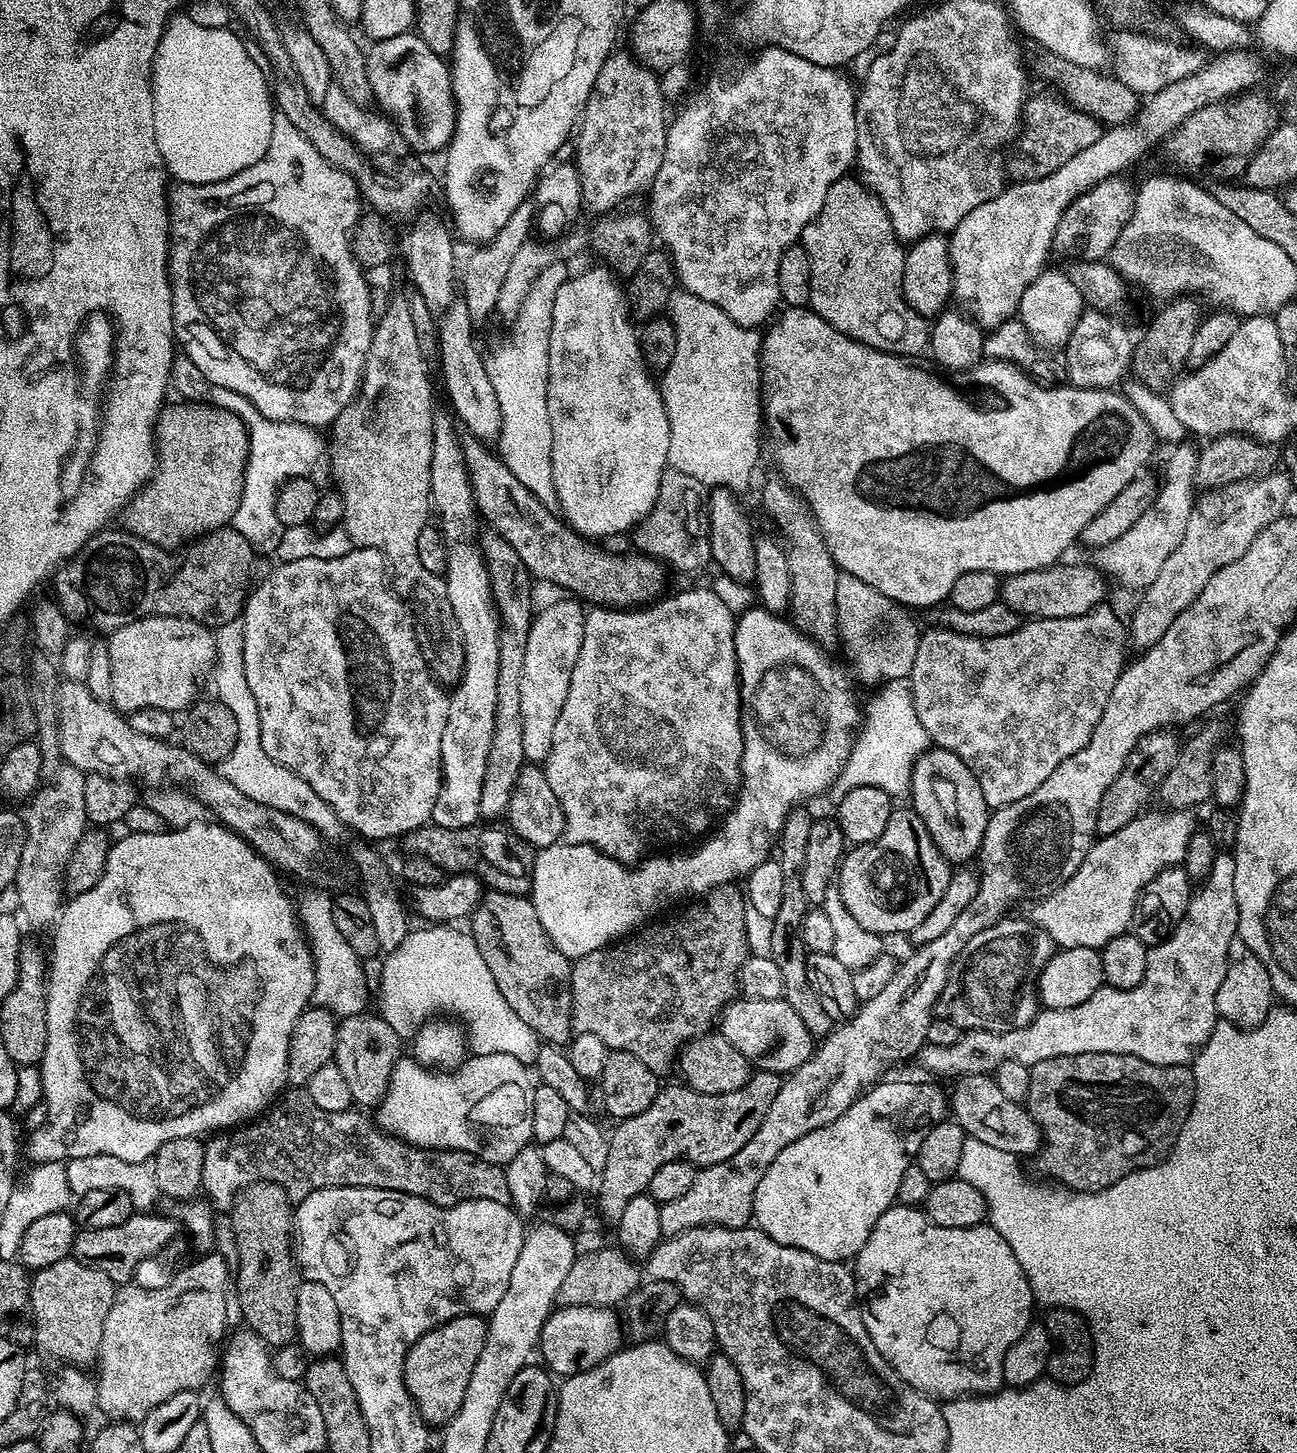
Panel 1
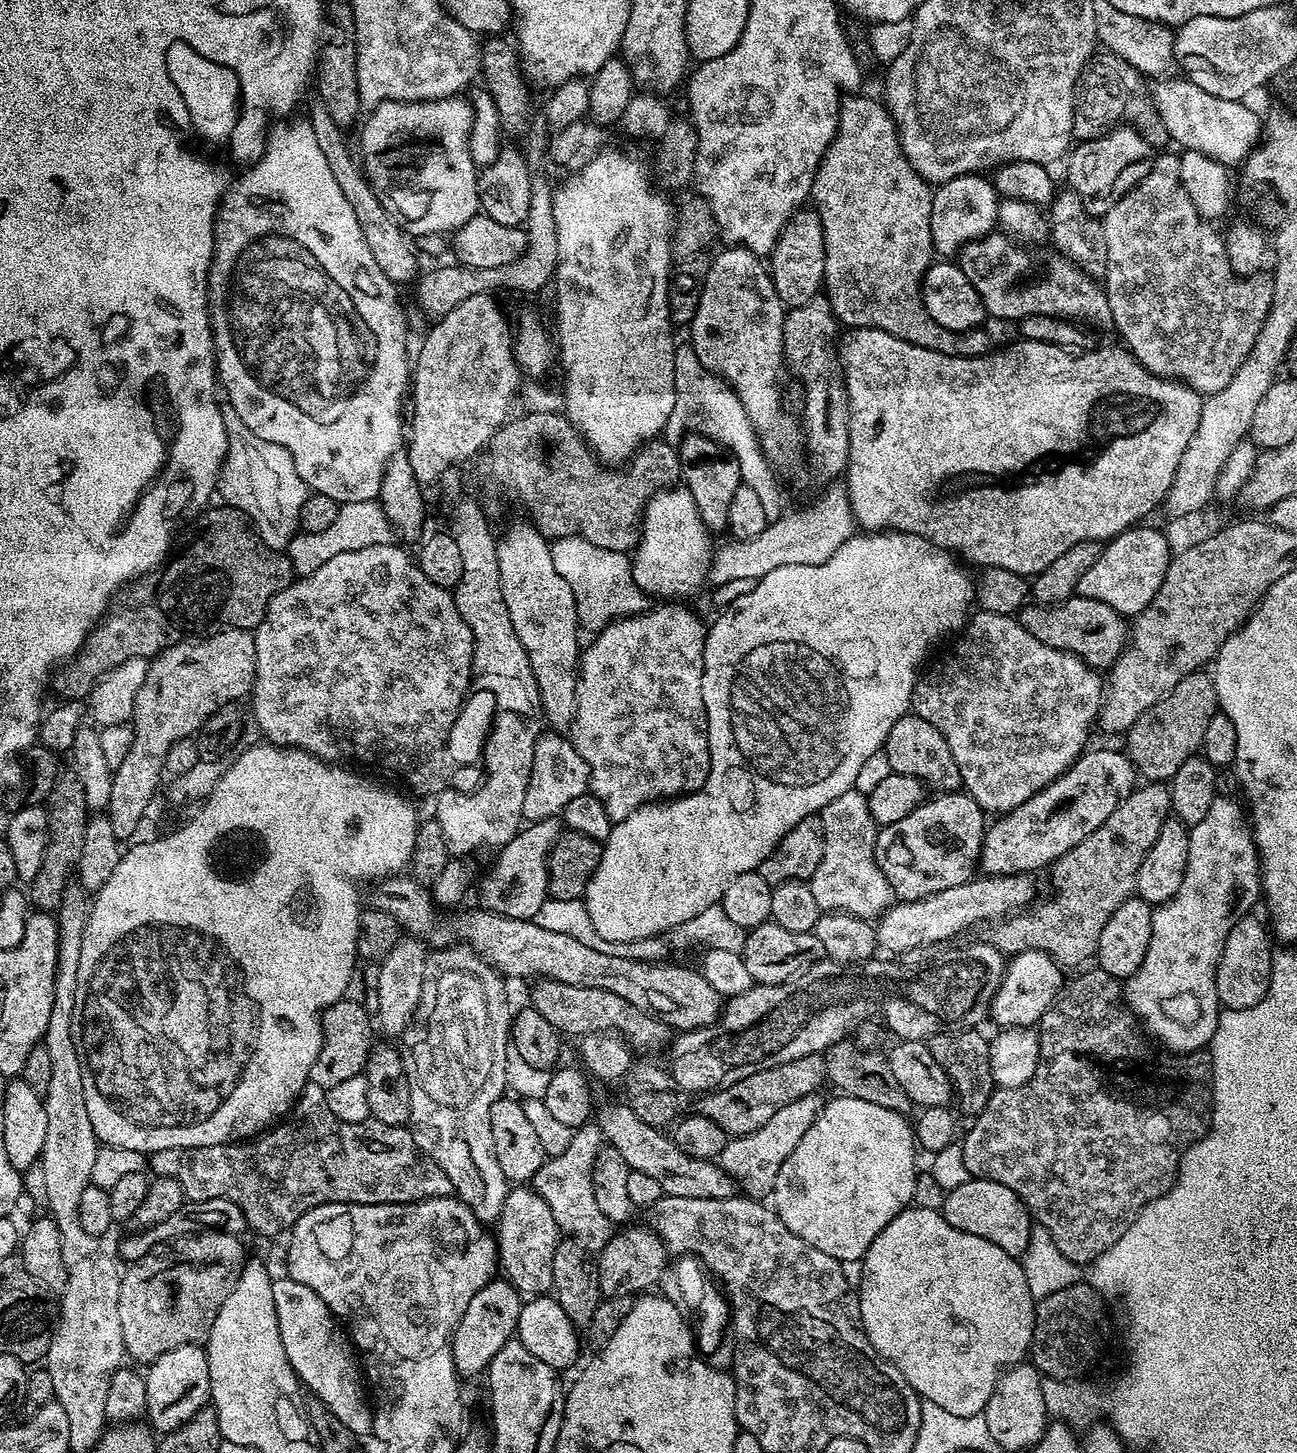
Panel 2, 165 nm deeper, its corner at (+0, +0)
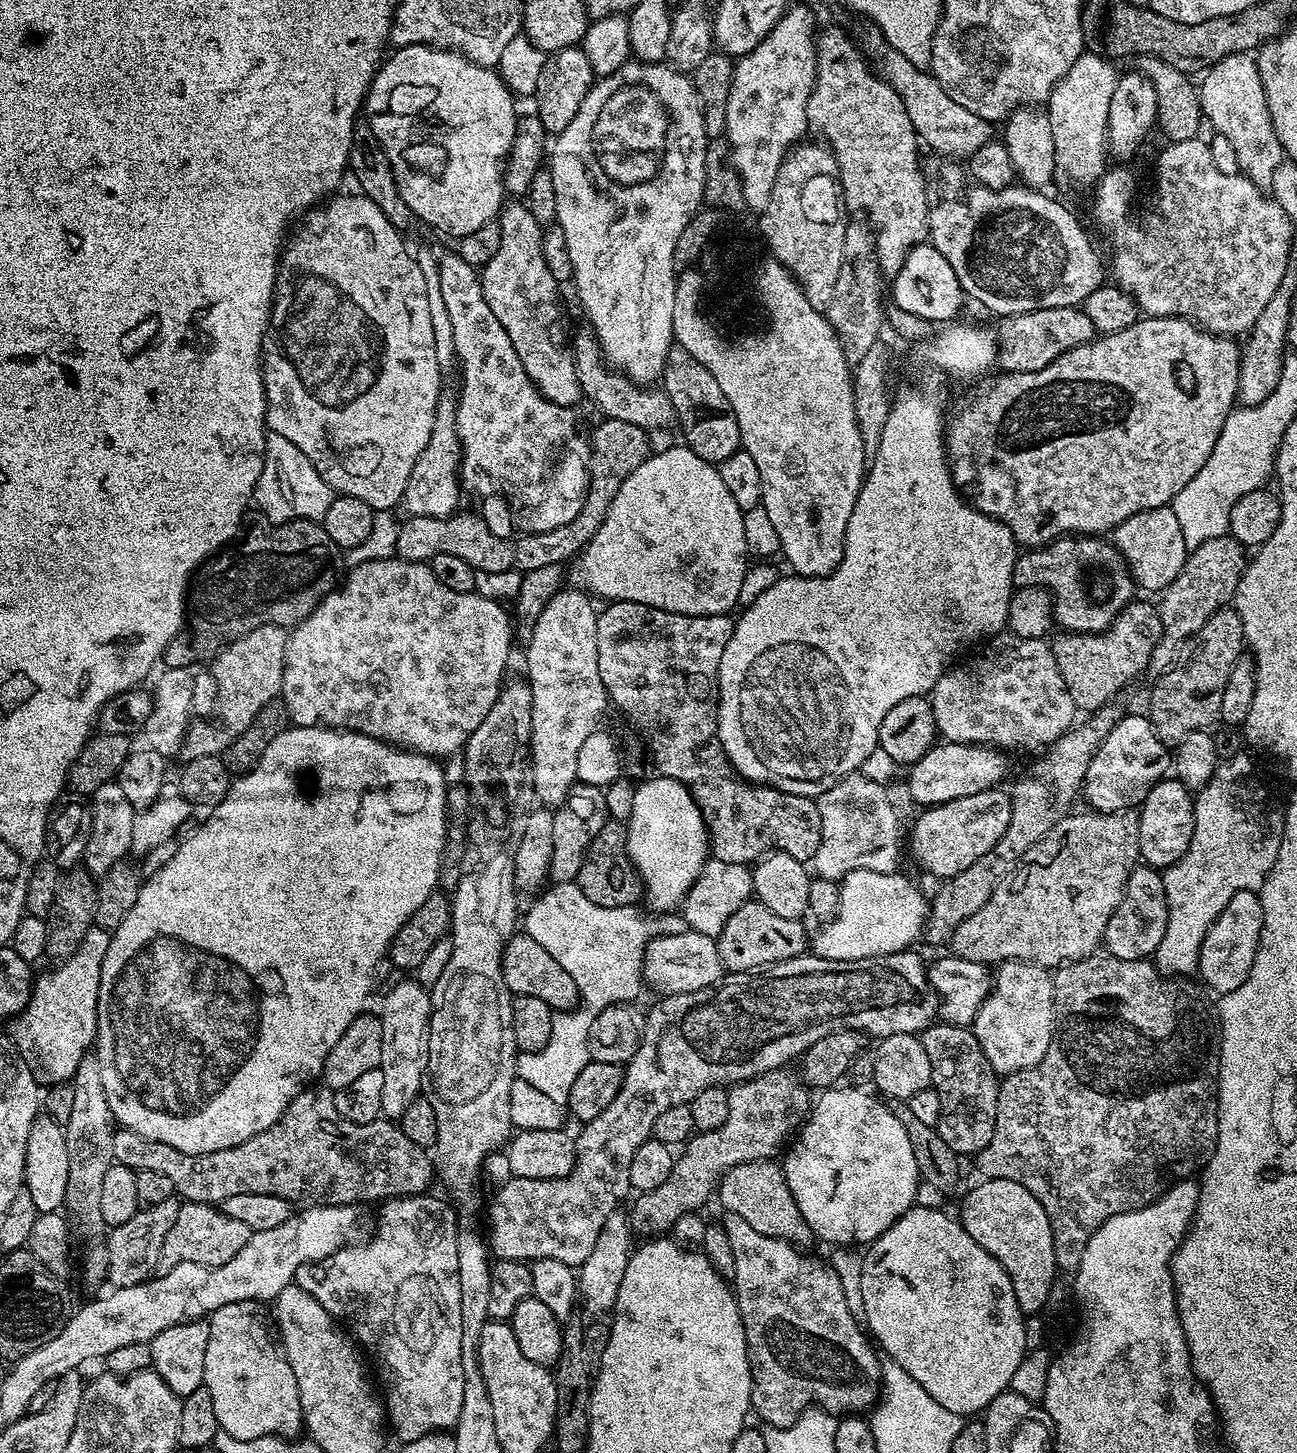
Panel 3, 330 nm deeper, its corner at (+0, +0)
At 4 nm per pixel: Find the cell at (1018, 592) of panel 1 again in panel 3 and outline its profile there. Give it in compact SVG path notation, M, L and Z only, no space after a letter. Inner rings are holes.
M1171 506L1142 510L1126 518L1126 522L1112 529L1110 540L1128 565L1135 587L1145 588L1148 592L1156 592L1155 594L1163 593L1164 589L1169 588L1188 561L1190 549L1186 546L1186 538L1182 538L1182 528L1178 526L1178 518Z

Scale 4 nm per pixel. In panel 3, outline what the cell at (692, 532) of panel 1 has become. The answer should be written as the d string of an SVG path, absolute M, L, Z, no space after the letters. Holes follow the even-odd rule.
M606 418L589 435L589 476L587 494L577 517L554 530L523 533L517 536L498 536L490 524L468 512L455 512L451 516L430 518L428 515L408 516L412 521L412 544L446 544L454 546L458 558L476 571L518 571L535 574L538 569L560 566L560 563L579 555L598 532L623 480L651 455L649 433L632 422Z

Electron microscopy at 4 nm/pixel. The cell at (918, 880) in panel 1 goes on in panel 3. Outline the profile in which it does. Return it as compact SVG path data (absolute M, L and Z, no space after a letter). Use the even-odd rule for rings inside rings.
M997 786L982 790L982 794L970 794L970 798L954 798L945 804L925 807L912 824L913 858L932 876L957 876L966 866L974 866L1006 834L1011 806L1011 795Z

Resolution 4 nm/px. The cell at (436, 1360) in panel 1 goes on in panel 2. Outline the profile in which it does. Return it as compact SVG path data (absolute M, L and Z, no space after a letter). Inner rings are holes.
M494 1278L466 1306L466 1314L458 1322L452 1335L452 1367L464 1376L476 1376L485 1371L488 1363L515 1337L522 1293L507 1278Z

